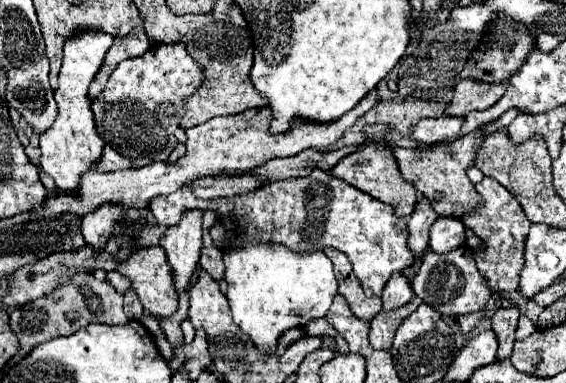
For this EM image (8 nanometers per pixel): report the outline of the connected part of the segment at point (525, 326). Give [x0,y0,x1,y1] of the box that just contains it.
[516,314,538,340]

